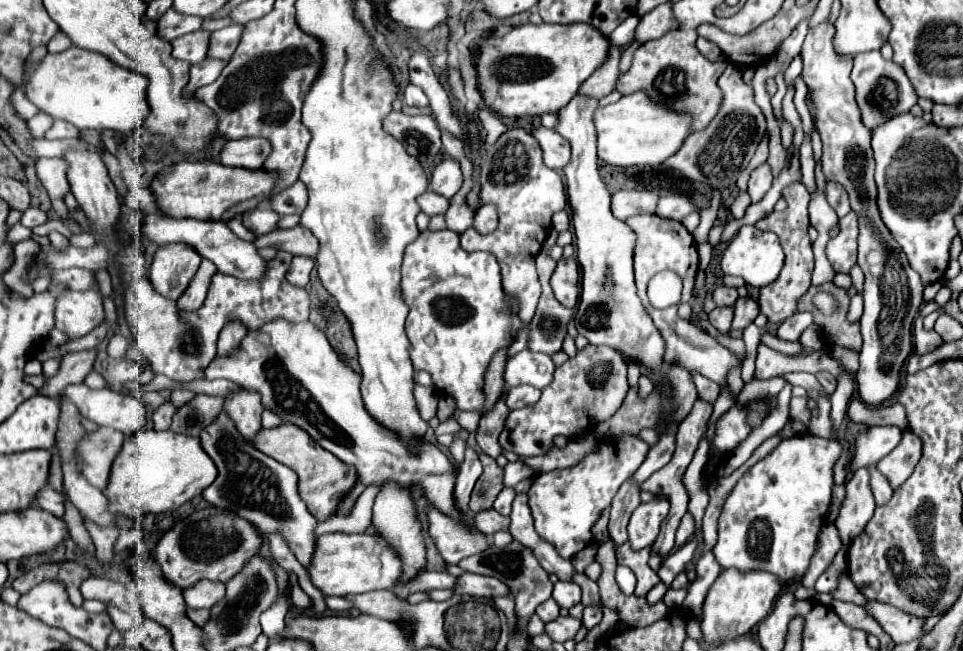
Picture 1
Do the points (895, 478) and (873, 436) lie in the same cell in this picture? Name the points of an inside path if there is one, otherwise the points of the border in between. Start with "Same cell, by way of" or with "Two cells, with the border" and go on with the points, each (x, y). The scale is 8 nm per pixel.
Two cells, with the border (876, 466), (884, 457), (886, 457), (886, 455), (889, 455), (900, 444), (903, 430)

